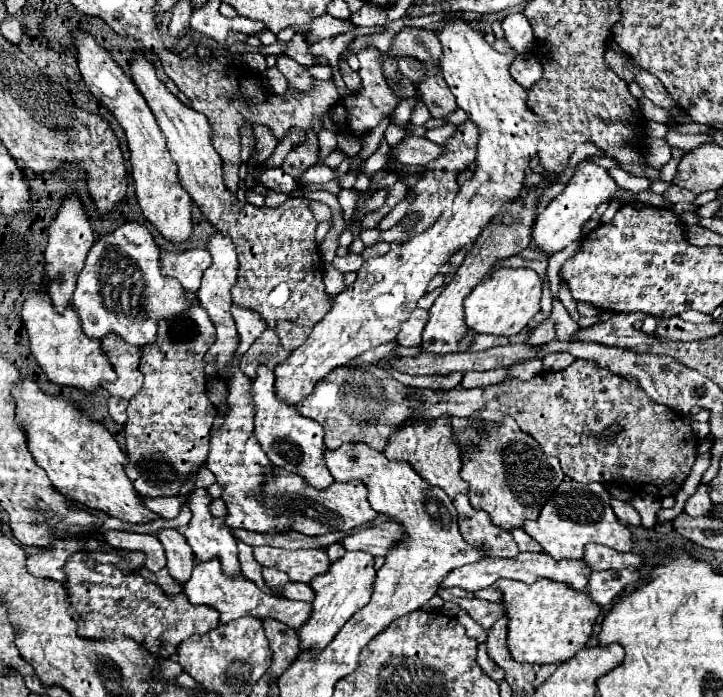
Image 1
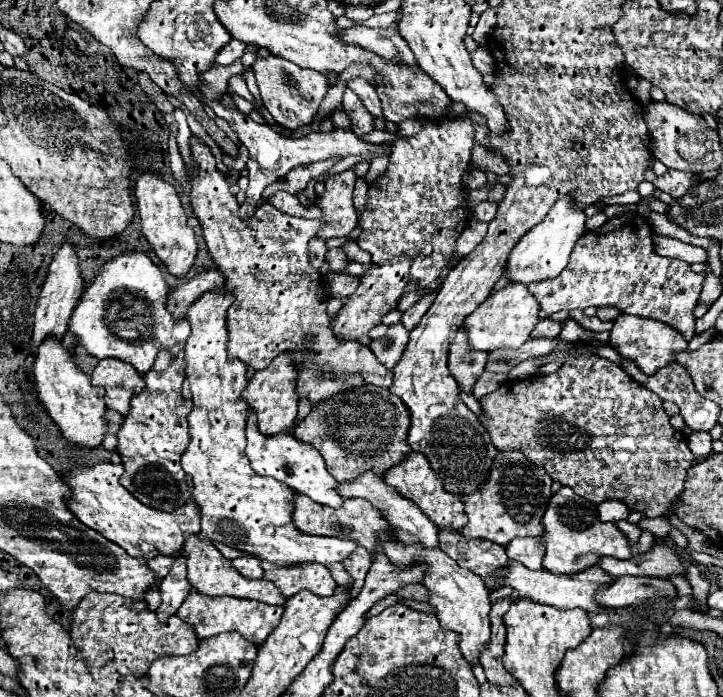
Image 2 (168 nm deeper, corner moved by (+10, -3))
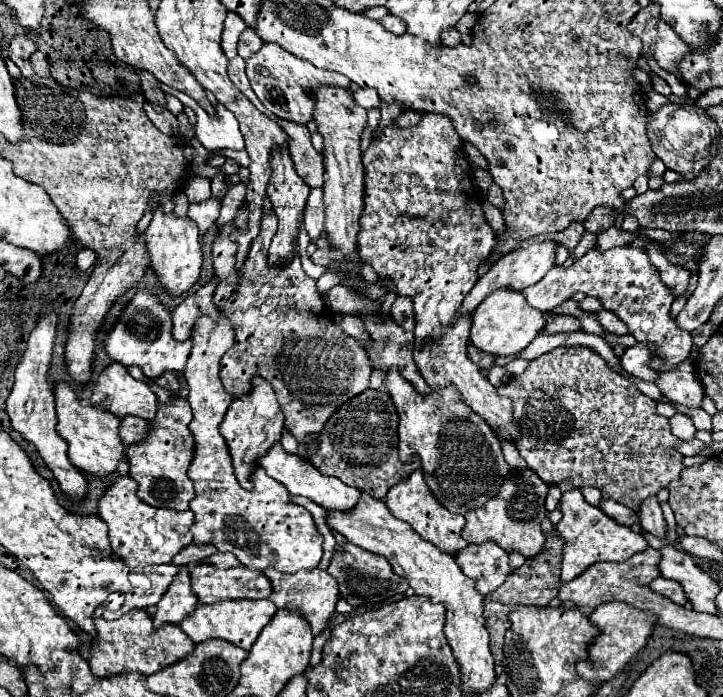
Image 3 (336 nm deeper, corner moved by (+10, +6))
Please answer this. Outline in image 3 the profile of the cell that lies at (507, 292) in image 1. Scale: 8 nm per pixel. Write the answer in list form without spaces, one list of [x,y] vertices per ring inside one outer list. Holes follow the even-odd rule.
[[[500,288],[492,292],[488,298],[484,298],[484,302],[474,310],[470,342],[482,352],[496,356],[510,356],[526,348],[540,334],[544,324],[546,324],[544,314],[538,308],[532,308],[522,292],[512,288]]]

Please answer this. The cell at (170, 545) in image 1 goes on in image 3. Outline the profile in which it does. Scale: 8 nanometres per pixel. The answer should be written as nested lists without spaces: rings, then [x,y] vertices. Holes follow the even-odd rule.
[[[180,566],[180,572],[174,576],[170,588],[158,602],[154,624],[162,624],[162,622],[178,624],[186,616],[186,612],[190,612],[196,604],[198,604],[198,598],[192,592],[190,570],[188,566]]]

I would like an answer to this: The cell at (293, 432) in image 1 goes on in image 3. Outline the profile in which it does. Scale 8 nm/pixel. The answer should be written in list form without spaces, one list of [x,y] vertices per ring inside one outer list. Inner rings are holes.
[[[276,442],[262,458],[258,458],[258,464],[266,470],[268,476],[272,476],[274,480],[282,482],[292,494],[298,496],[306,496],[310,500],[314,500],[318,506],[326,508],[326,510],[350,510],[356,502],[358,502],[358,494],[360,490],[354,486],[344,484],[340,478],[336,476],[326,476],[322,474],[312,462],[304,460],[298,454],[288,454],[280,442]]]

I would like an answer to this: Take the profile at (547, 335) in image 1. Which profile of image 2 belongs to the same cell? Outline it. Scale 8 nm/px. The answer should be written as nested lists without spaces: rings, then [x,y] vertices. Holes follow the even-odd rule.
[[[540,319],[538,325],[532,331],[532,337],[534,339],[540,339],[540,337],[558,337],[560,329],[562,329],[562,323],[552,321],[552,319]]]

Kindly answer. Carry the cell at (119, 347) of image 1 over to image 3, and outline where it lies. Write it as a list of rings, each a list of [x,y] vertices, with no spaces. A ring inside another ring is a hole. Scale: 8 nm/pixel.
[[[108,364],[92,390],[92,404],[100,404],[118,418],[134,414],[140,418],[154,418],[158,410],[158,398],[148,384],[134,380],[124,364]]]

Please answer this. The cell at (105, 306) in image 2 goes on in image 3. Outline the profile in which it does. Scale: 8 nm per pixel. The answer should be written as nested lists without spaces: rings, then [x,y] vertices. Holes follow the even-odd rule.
[[[142,288],[132,296],[132,300],[124,306],[122,314],[114,322],[112,330],[104,334],[102,344],[106,348],[106,354],[114,362],[122,362],[126,366],[138,366],[150,378],[162,376],[170,370],[182,372],[190,356],[190,350],[192,350],[192,340],[178,342],[172,336],[170,312],[158,300],[158,296],[148,288]]]

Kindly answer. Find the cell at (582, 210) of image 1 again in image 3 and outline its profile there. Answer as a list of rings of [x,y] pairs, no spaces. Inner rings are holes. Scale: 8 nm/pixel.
[[[544,240],[544,242],[534,242],[526,248],[520,248],[520,250],[514,250],[514,252],[508,252],[506,256],[502,256],[496,264],[492,264],[492,268],[476,282],[476,286],[470,290],[470,294],[466,296],[464,304],[462,304],[462,310],[456,314],[466,314],[466,312],[472,312],[488,294],[492,294],[494,290],[498,288],[514,288],[514,290],[524,290],[526,286],[532,286],[536,282],[540,282],[546,272],[554,266],[556,262],[556,248],[560,244],[554,242],[554,240]]]

